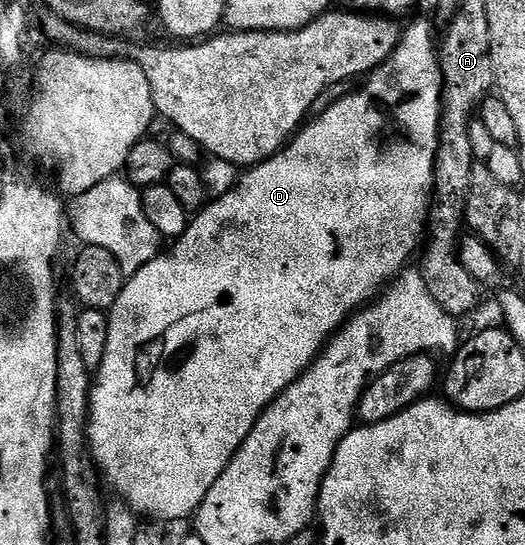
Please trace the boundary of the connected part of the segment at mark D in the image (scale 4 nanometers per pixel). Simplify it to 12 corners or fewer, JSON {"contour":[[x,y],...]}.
{"contour":[[416,19],[108,310],[92,458],[195,516],[409,266]]}

